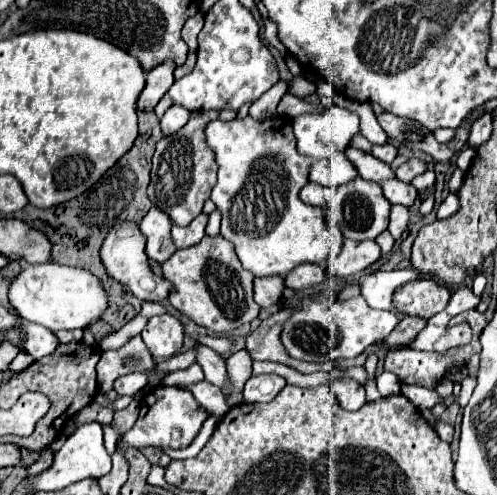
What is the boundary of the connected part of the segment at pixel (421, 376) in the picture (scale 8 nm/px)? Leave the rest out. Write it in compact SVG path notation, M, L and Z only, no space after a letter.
M478 340L466 348L458 348L448 354L420 352L420 350L394 350L386 354L384 368L394 372L404 384L418 384L434 390L446 376L448 368L462 366L474 352L478 352Z

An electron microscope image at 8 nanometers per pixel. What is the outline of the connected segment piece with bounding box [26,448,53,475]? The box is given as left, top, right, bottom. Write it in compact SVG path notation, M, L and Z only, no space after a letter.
M46 448L40 452L39 459L26 469L29 475L37 475L48 469L52 465L52 462L53 452L49 448Z

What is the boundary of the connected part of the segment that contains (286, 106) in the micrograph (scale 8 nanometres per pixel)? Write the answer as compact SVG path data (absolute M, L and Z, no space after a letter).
M288 92L283 96L277 106L277 114L289 118L294 118L303 113L318 114L323 111L324 108L321 105L308 103L304 99L298 98Z

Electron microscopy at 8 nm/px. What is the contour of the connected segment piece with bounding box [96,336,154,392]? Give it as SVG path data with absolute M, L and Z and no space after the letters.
M134 336L126 346L118 350L108 350L102 352L100 362L98 362L98 386L100 392L112 390L112 384L134 370L150 370L154 368L154 360L150 352L146 350L146 344L142 342L140 336Z

